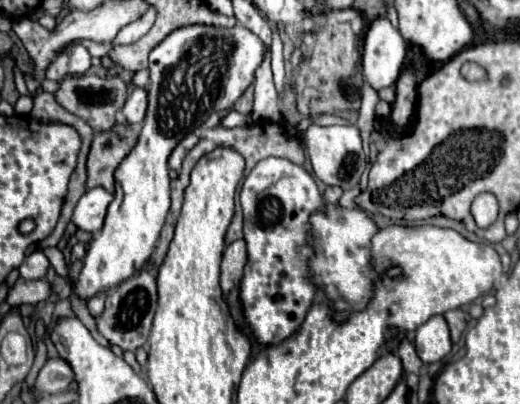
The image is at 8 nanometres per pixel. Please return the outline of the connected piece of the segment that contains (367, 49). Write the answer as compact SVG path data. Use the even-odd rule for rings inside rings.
M378 16L366 30L362 74L372 88L396 84L406 58L406 42L386 16Z

